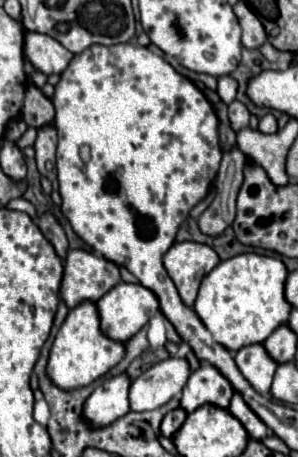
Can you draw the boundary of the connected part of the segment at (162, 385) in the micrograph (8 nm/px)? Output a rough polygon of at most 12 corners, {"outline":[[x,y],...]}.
{"outline":[[168,358],[130,384],[130,410],[156,410],[180,396],[190,374]]}

